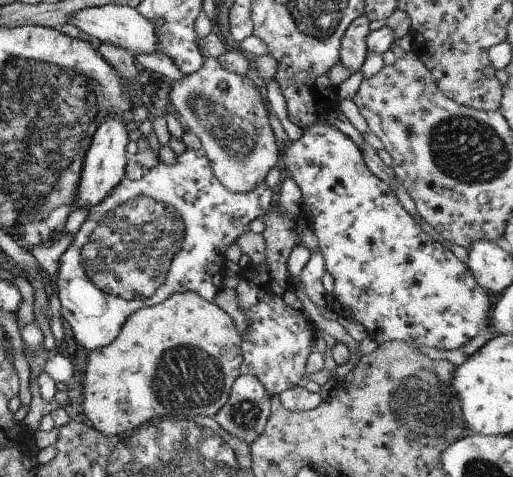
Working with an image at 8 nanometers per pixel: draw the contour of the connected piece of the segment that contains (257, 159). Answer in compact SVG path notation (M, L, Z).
M203 57L198 70L172 81L167 91L167 102L173 112L178 112L178 118L185 122L186 130L201 142L201 149L209 159L210 170L226 190L247 193L264 183L264 176L278 162L278 148L269 125L269 106L263 90L252 76L228 72L218 65L214 57Z

